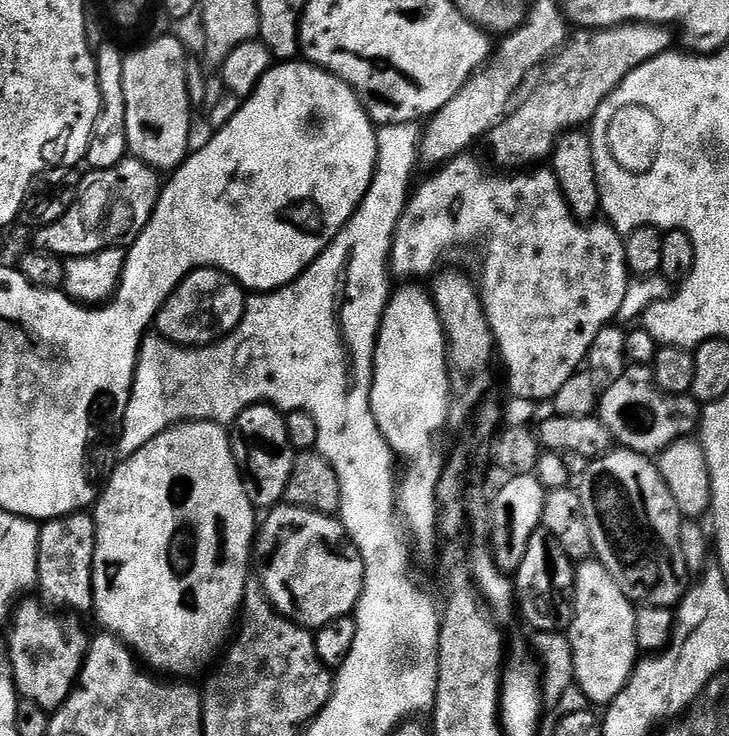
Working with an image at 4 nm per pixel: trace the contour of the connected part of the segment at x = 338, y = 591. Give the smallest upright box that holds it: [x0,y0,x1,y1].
[254,506,364,630]

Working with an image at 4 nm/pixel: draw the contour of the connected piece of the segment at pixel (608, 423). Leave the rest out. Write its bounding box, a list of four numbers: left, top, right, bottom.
[598,366,702,457]

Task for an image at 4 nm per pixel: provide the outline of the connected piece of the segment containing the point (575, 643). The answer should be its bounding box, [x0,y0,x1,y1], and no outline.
[566,558,638,706]

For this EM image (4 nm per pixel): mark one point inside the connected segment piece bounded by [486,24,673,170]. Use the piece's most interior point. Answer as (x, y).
(589, 67)

